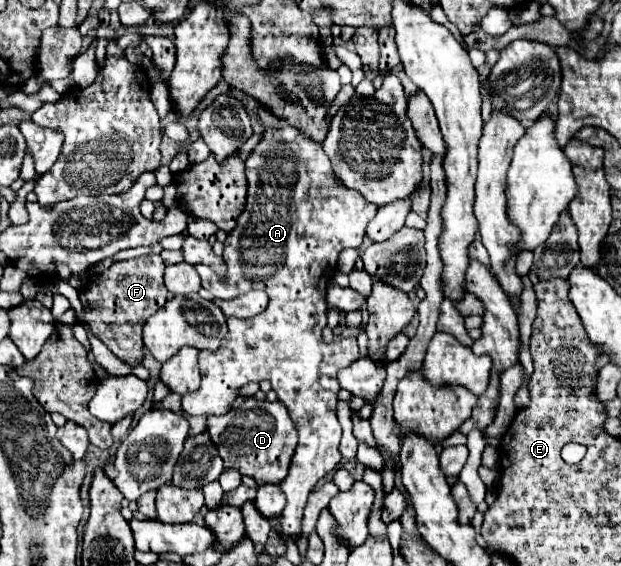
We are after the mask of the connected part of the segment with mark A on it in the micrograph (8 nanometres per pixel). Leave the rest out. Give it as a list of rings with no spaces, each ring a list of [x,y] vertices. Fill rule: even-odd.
[[[292,126],[282,130],[266,130],[266,134],[262,136],[262,142],[246,160],[248,202],[244,212],[238,218],[238,226],[228,234],[224,242],[224,260],[230,270],[228,282],[216,280],[216,276],[212,276],[212,270],[208,266],[200,266],[200,264],[196,266],[196,272],[202,278],[202,288],[210,290],[216,298],[234,298],[242,292],[258,288],[268,294],[270,298],[268,308],[262,314],[248,320],[228,318],[228,336],[222,340],[216,352],[208,352],[208,350],[200,352],[196,348],[184,348],[180,356],[174,356],[172,360],[164,362],[160,370],[160,382],[164,382],[170,388],[170,392],[176,392],[182,396],[182,408],[190,416],[222,416],[232,408],[232,402],[238,398],[238,390],[242,386],[246,386],[248,382],[262,382],[262,380],[272,382],[274,392],[278,394],[280,402],[288,408],[290,418],[298,430],[298,446],[296,446],[288,476],[280,482],[280,490],[286,496],[286,508],[280,518],[282,526],[280,526],[278,538],[284,544],[288,540],[294,540],[294,542],[300,540],[302,512],[304,512],[308,494],[326,474],[336,470],[342,462],[342,456],[338,450],[342,428],[336,418],[340,384],[336,380],[336,374],[340,368],[346,368],[348,364],[360,358],[360,348],[356,338],[346,338],[346,340],[330,342],[330,344],[322,340],[322,328],[326,328],[326,312],[328,312],[324,296],[326,296],[326,286],[334,276],[338,254],[344,248],[358,248],[364,240],[366,224],[376,216],[376,208],[372,208],[372,204],[364,204],[358,192],[350,192],[348,188],[336,184],[330,160],[326,158],[324,150],[318,154],[314,152],[314,156],[308,154],[308,158],[298,158],[298,164],[296,164],[294,144],[314,144],[314,142],[310,142],[308,138],[302,138],[302,134]],[[284,168],[292,172],[292,182],[288,180],[288,188],[284,188]]]

